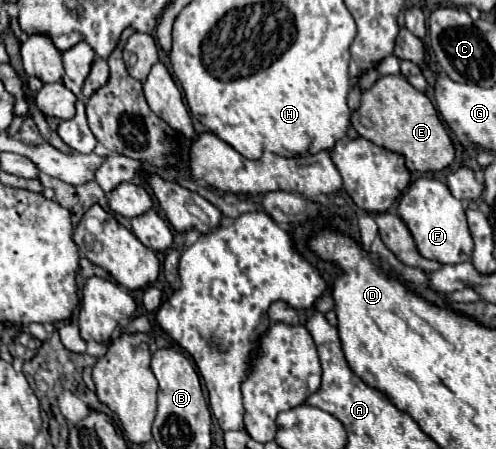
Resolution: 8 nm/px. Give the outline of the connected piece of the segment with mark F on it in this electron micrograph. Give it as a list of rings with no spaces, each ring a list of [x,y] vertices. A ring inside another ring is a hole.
[[[428,177],[416,179],[400,197],[398,215],[410,229],[422,257],[440,261],[442,265],[456,265],[470,261],[472,237],[468,233],[464,207],[450,193],[448,185],[442,183],[440,179],[428,179]]]

